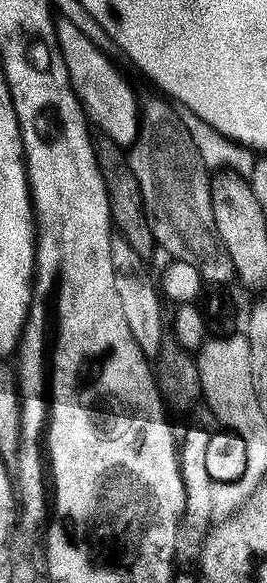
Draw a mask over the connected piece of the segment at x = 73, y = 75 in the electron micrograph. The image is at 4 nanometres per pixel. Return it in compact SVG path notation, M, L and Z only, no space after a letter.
M61 17L56 23L56 39L60 51L66 60L66 68L70 76L70 84L78 96L84 113L88 115L91 125L96 126L103 137L117 142L119 146L128 148L137 141L142 125L142 102L136 99L130 83L124 74L111 62L109 55L98 48L85 33L80 32L70 20Z

